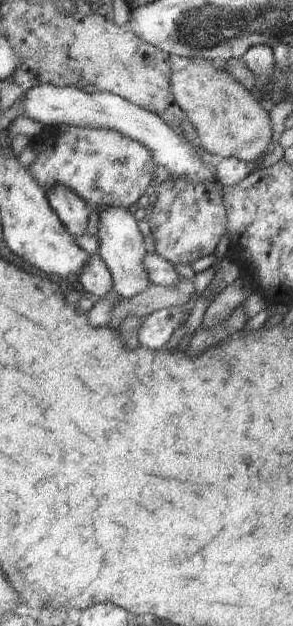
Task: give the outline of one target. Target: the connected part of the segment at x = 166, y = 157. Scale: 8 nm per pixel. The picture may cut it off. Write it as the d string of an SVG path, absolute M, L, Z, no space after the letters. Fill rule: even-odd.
M42 84L38 87L32 88L21 99L21 115L20 117L33 119L35 122L43 123L44 125L58 125L58 126L80 126L81 128L106 128L111 130L118 130L120 133L143 143L148 149L152 150L157 165L162 165L167 169L170 176L178 176L179 178L188 178L195 182L216 182L214 167L208 164L203 156L197 150L199 147L194 147L188 141L184 141L184 136L180 127L174 127L167 121L163 120L155 112L146 110L119 95L102 92L86 93L82 88L76 86L55 86L52 84Z

